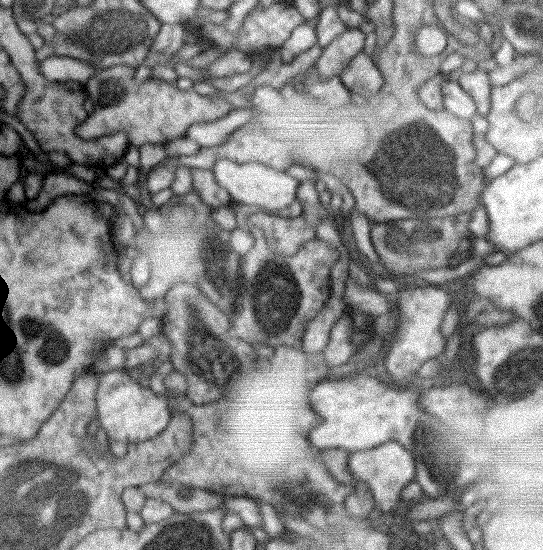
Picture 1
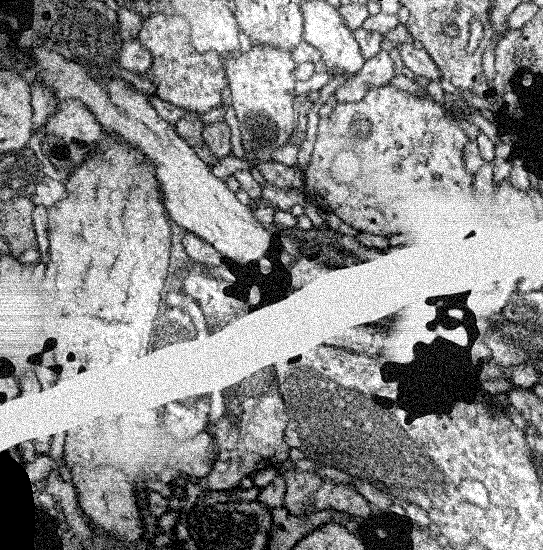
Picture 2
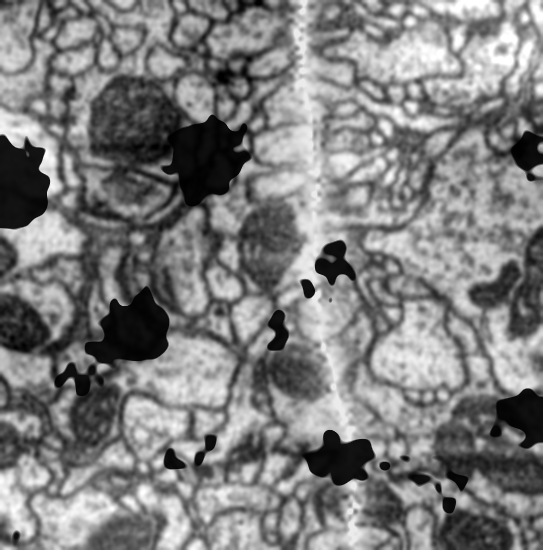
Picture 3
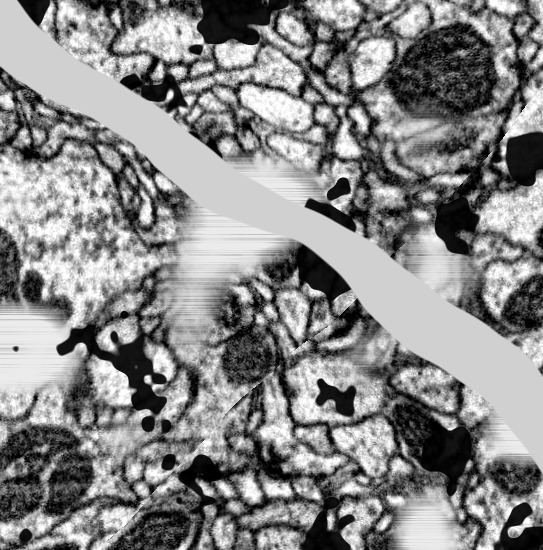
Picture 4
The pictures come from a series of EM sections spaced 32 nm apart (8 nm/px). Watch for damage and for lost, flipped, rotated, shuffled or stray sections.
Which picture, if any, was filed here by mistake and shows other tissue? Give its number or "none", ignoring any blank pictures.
2

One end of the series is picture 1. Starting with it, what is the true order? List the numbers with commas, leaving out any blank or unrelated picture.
1, 4, 3

